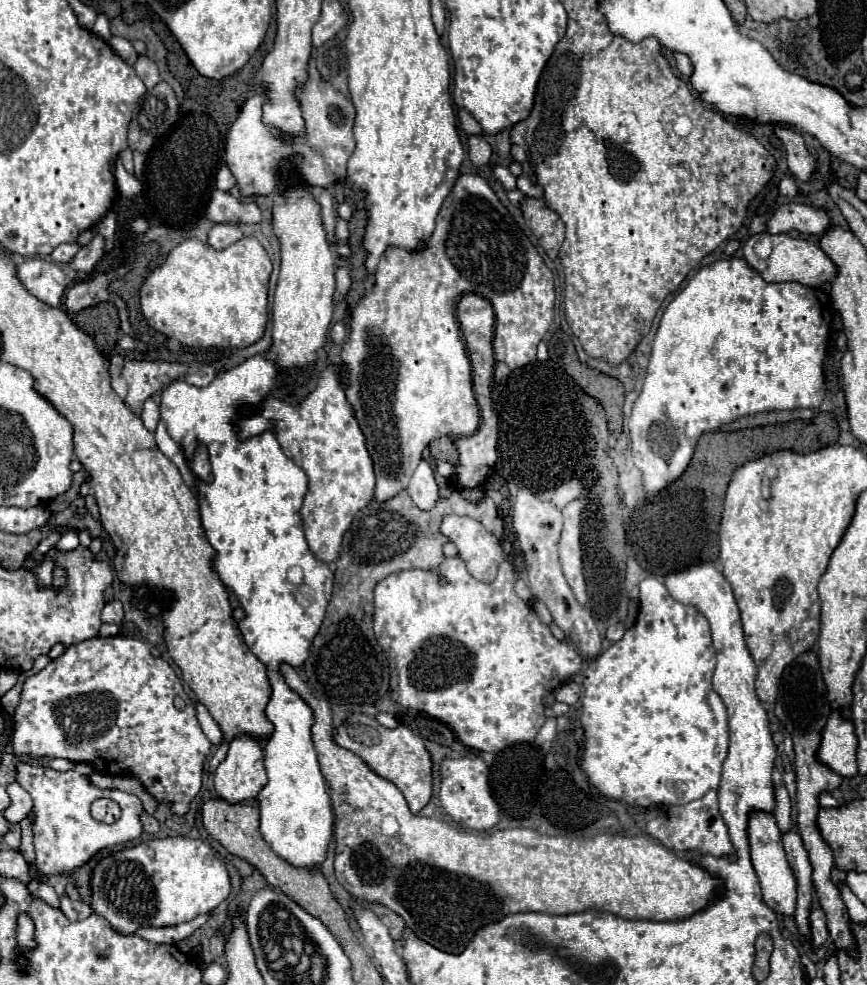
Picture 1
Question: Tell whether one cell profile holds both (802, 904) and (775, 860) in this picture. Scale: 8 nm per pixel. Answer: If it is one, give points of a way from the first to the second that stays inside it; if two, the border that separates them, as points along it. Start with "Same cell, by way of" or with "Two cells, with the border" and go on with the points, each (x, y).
Two cells, with the border (783, 833), (784, 851), (797, 883), (796, 910), (793, 915)

